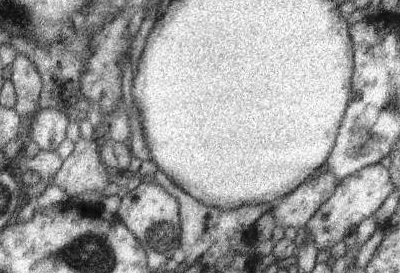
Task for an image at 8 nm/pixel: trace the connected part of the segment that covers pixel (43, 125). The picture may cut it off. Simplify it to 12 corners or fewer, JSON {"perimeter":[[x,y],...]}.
{"perimeter":[[41,108],[27,124],[40,150],[54,151],[70,119],[59,109]]}

